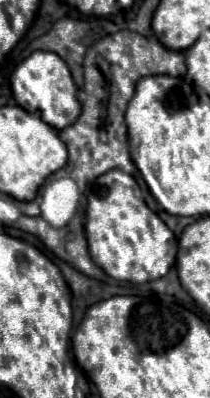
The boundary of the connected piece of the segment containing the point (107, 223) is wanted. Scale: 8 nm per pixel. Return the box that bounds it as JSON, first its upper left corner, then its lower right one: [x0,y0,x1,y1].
[85,169,177,283]

